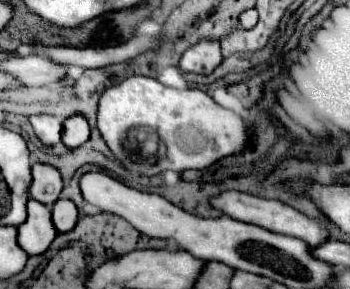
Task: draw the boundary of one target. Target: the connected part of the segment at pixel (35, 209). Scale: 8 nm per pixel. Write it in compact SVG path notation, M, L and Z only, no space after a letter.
M30 199L28 201L28 219L18 225L18 243L26 249L28 255L44 253L56 237L52 223L52 211L48 205Z

